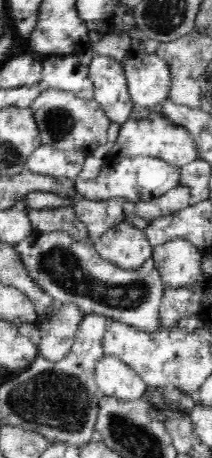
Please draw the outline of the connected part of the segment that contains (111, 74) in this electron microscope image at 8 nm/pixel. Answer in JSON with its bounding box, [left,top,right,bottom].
[88,54,133,124]

